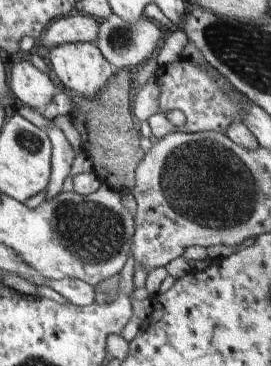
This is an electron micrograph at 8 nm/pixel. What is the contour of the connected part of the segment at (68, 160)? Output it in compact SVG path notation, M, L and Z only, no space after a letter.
M54 120L49 121L49 126L44 131L49 135L52 147L51 179L46 187L48 199L62 191L62 183L69 175L76 155L64 132L54 124Z

